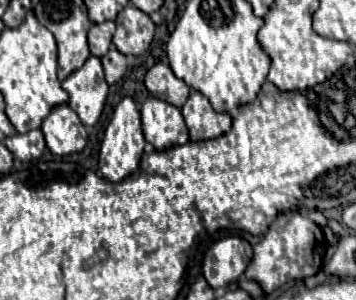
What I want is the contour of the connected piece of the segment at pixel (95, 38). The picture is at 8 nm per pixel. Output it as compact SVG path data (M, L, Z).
M102 22L102 24L92 24L88 30L88 44L90 44L90 54L92 56L104 56L112 44L112 34L114 34L116 24L114 22Z

